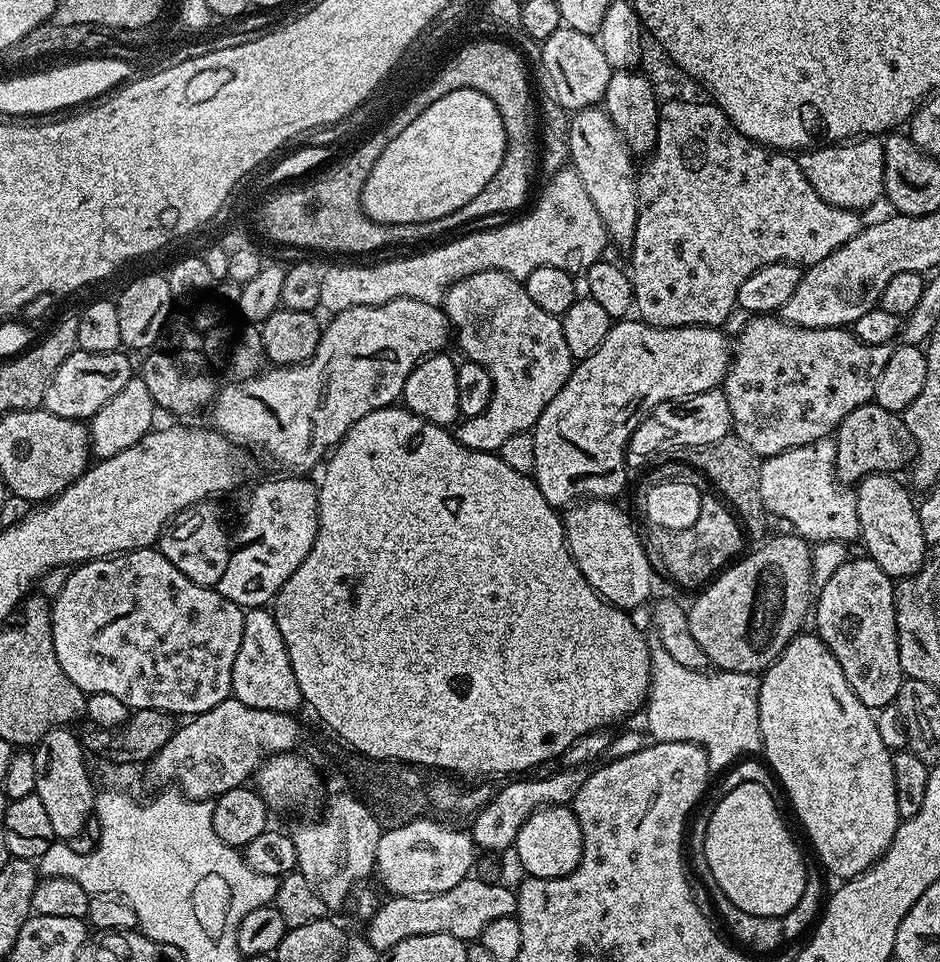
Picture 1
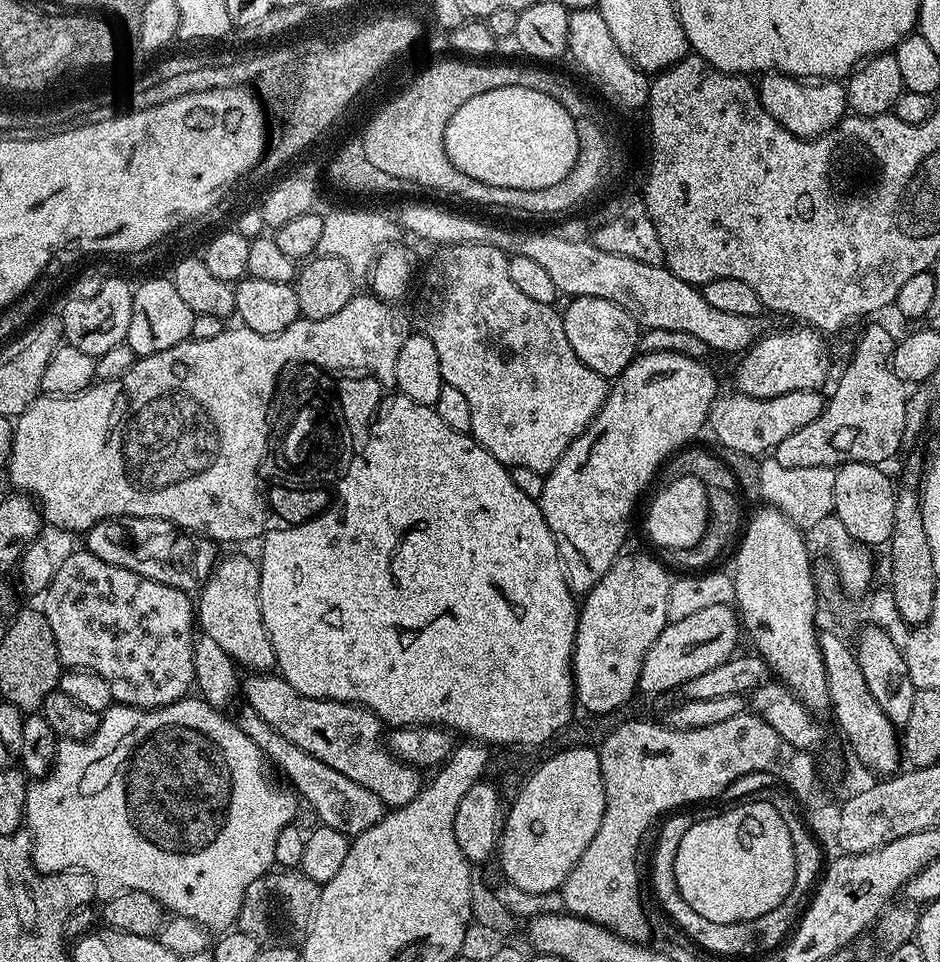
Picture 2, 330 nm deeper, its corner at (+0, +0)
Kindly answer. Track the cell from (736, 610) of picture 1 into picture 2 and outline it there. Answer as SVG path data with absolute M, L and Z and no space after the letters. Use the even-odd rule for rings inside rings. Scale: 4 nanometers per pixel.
M719 604L706 606L706 610L697 610L687 618L671 621L658 634L654 646L646 654L640 671L639 691L660 696L663 692L683 689L684 684L714 666L722 666L730 657L737 655L736 643L742 640L742 625L735 607Z

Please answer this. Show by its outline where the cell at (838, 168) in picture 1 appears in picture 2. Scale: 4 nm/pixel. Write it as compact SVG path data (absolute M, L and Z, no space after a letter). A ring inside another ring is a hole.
M765 72L756 84L756 93L760 96L760 105L790 134L803 140L812 140L829 132L839 120L843 120L849 111L848 93L843 83L836 80L809 82L804 78L787 76L784 72Z

